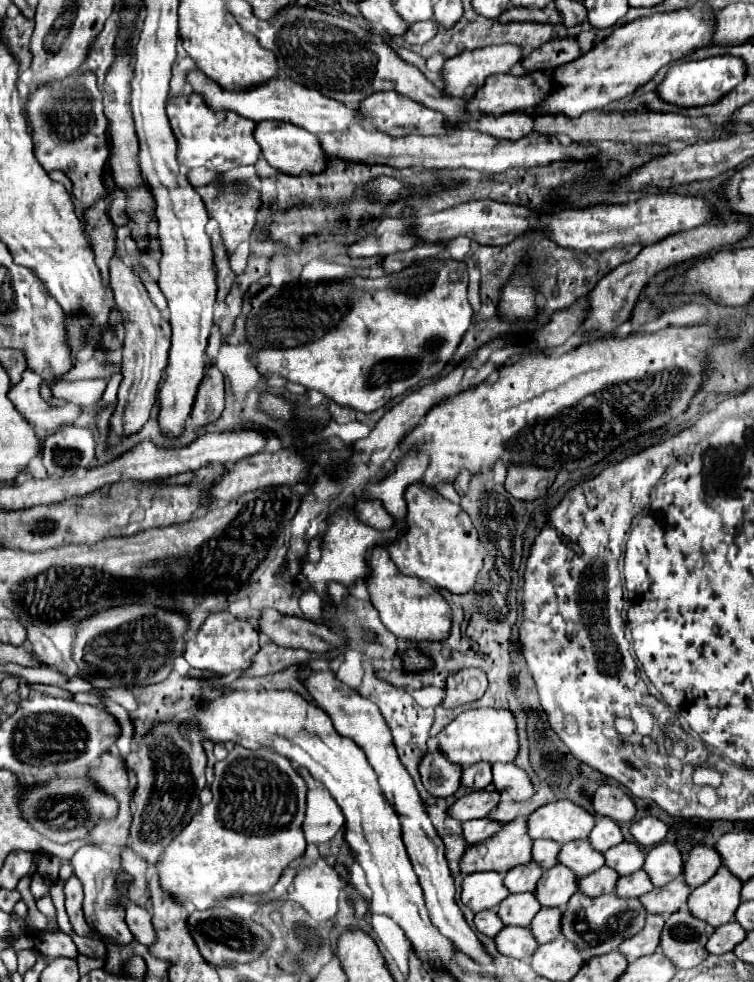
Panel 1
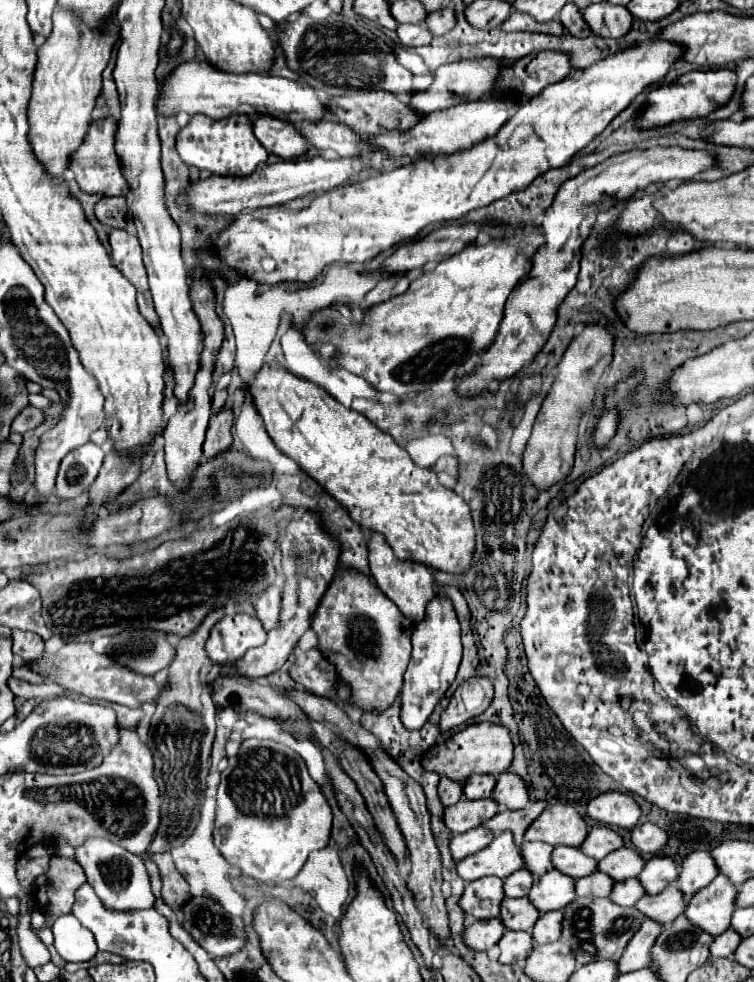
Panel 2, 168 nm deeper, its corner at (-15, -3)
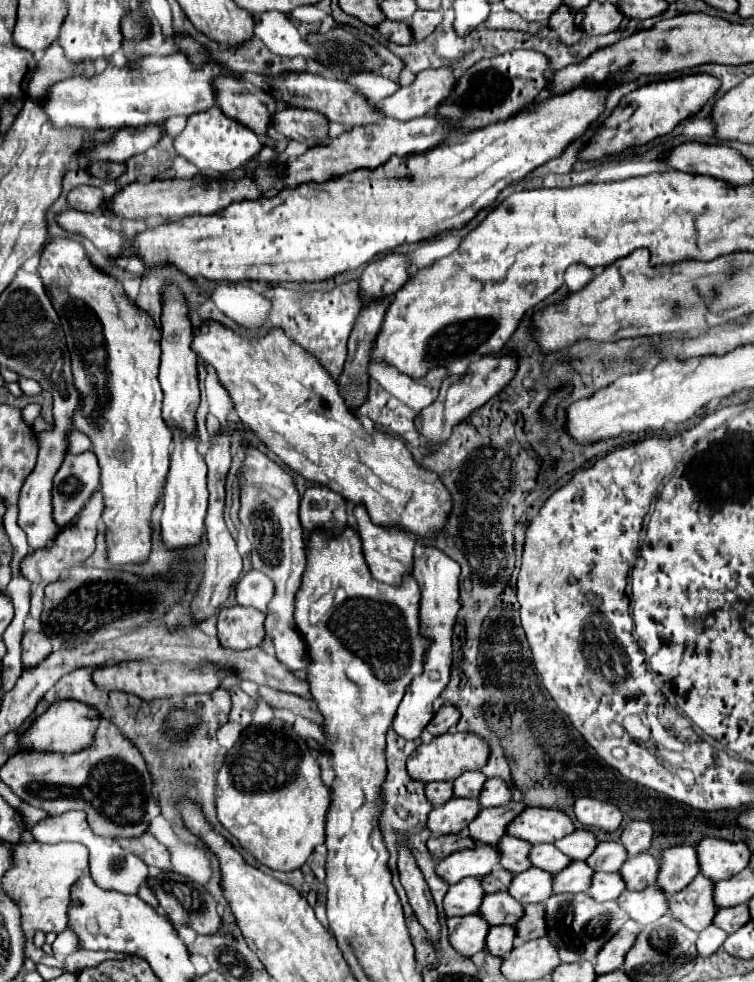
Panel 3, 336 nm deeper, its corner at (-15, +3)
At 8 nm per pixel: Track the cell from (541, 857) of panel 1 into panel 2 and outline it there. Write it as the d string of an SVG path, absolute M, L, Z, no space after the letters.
M523 842L521 844L521 858L525 862L525 868L535 874L541 876L551 868L551 848L549 844L539 844L539 842Z

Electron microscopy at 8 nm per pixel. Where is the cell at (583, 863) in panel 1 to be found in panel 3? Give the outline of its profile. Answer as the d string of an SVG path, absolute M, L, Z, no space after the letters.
M535 844L531 848L529 860L533 866L543 868L551 874L567 868L567 862L571 862L571 858L567 858L555 844Z

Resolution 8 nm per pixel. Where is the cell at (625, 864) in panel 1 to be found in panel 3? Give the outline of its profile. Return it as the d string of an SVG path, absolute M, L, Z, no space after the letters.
M599 842L591 858L587 858L587 864L597 872L619 872L627 858L629 854L621 842Z

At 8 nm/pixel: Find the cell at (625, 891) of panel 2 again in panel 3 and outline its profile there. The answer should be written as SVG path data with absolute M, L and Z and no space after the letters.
M595 872L593 884L591 884L591 888L587 892L597 902L607 902L607 900L619 898L619 894L623 894L625 890L627 890L627 886L623 886L623 878L619 878L619 872L617 874Z

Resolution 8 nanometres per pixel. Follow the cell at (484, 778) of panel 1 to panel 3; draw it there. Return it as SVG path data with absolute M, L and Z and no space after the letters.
M467 772L467 774L461 774L453 786L455 786L455 796L461 796L461 798L477 798L483 790L483 784L485 784L485 774L483 772Z

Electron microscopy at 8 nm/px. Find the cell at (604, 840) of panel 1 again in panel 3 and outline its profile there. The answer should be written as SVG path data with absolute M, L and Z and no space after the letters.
M585 828L575 830L567 838L561 838L561 840L555 842L555 846L573 860L587 860L593 854L597 844L599 844L597 836L591 830L585 830Z

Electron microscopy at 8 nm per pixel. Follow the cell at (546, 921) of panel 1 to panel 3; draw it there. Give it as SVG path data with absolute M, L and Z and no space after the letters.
M527 904L523 918L517 922L517 938L533 940L547 936L547 918L543 918L543 904Z

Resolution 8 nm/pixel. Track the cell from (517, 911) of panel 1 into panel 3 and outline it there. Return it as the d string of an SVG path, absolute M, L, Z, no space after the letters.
M495 892L495 894L485 894L479 912L493 926L515 924L519 922L519 914L523 914L523 906L515 902L515 898L511 898L509 892Z

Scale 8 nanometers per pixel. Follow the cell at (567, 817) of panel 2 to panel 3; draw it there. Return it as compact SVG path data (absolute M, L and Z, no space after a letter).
M539 806L525 808L507 826L507 834L515 838L523 838L531 844L557 842L559 838L565 838L567 834L573 832L575 832L573 820L565 812L553 808L539 808Z

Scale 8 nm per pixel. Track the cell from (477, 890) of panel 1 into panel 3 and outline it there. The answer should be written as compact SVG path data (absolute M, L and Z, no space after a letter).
M465 878L449 888L443 900L443 908L447 916L467 916L479 912L479 898L483 898L483 886L479 886L481 878Z

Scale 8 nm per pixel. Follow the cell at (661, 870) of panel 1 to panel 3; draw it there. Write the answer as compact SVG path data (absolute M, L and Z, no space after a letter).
M651 854L631 856L621 868L627 890L643 890L655 884L655 874L659 874L659 862Z

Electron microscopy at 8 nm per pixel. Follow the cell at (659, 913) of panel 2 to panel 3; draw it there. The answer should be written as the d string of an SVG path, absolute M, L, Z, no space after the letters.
M649 886L641 892L629 892L625 890L625 894L619 896L619 906L639 924L649 924L659 920L661 916L665 916L669 912L667 906L667 894L663 894L659 890L659 886Z

